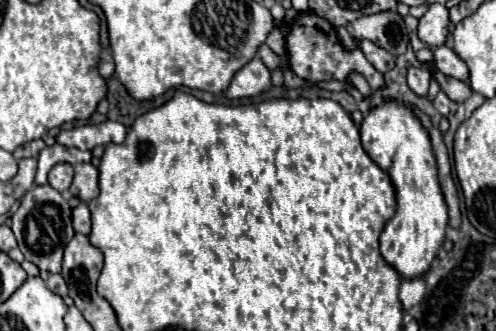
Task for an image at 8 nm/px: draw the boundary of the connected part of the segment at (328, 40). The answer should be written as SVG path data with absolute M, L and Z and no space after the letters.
M299 12L295 22L291 24L291 32L287 34L285 38L285 44L287 44L287 58L289 58L289 68L305 78L305 80L313 80L313 82L319 82L319 80L345 80L349 76L349 72L359 72L367 78L367 82L371 84L373 90L381 88L383 86L383 74L377 72L363 56L363 52L353 50L353 52L347 52L343 50L339 38L337 38L337 32L331 24L327 24L327 20L315 16L315 12Z

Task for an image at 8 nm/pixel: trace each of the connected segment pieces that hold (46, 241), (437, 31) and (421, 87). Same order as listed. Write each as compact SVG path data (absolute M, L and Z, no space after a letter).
M49 184L33 186L33 190L29 190L23 196L11 222L13 222L11 230L19 242L19 250L23 252L25 260L33 262L39 270L45 270L51 274L61 272L63 250L75 234L73 224L71 224L71 208L69 208L67 200Z
M429 4L429 10L419 18L419 38L433 48L443 46L449 36L449 10L443 4Z
M409 68L409 72L407 72L407 84L409 84L409 88L411 88L415 94L427 96L429 82L431 82L429 70L425 70L425 68Z

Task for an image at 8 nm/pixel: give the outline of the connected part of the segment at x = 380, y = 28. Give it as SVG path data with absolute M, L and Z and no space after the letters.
M395 10L379 12L375 16L361 16L359 20L347 24L347 32L357 40L371 40L373 44L385 48L393 56L405 54L409 46L405 22Z

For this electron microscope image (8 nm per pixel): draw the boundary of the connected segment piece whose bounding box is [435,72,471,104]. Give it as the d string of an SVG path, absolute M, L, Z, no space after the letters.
M435 72L435 78L441 86L441 90L455 102L465 102L469 96L471 96L471 88L467 82L463 80L457 80L457 78L449 78L449 76L443 76L441 72Z

